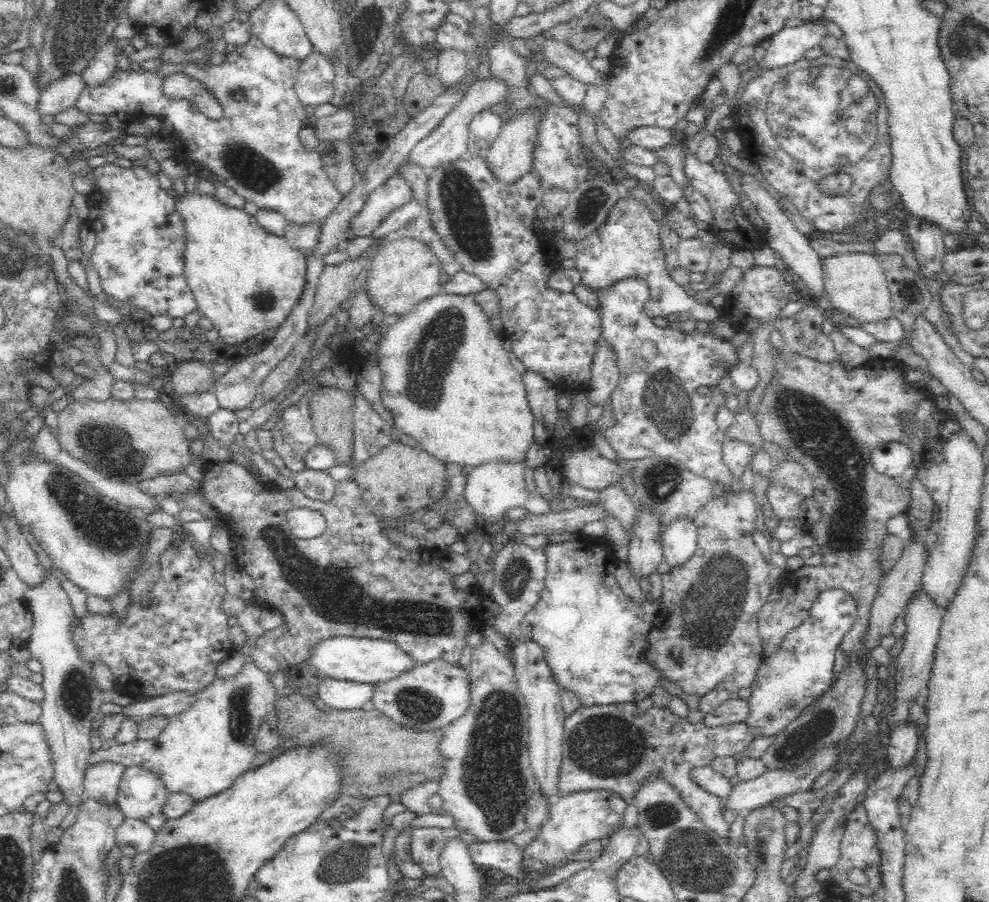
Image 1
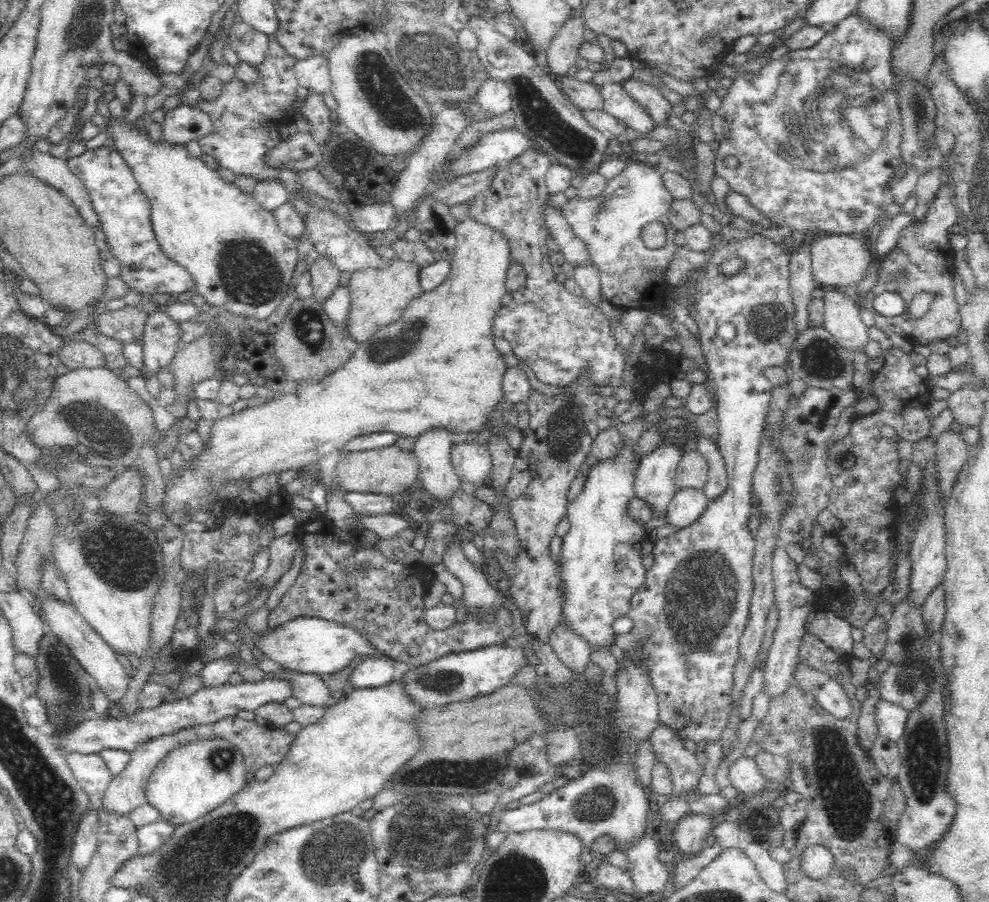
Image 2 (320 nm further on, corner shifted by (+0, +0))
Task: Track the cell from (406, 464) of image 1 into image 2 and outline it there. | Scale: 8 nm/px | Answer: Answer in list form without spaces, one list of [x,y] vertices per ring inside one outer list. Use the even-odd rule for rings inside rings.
[[[396,444],[364,452],[342,454],[333,473],[334,479],[349,492],[368,492],[396,497],[420,481],[418,457]]]

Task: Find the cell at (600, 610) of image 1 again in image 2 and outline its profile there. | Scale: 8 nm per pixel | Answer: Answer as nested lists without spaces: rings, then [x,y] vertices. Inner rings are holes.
[[[623,446],[620,456],[614,460],[599,460],[597,465],[591,466],[586,476],[583,489],[572,502],[567,503],[566,515],[569,518],[568,532],[562,537],[562,552],[560,558],[554,561],[555,575],[559,582],[561,596],[561,616],[566,627],[574,635],[582,638],[588,647],[594,650],[609,650],[616,641],[617,634],[612,629],[613,622],[629,615],[633,594],[644,584],[647,571],[642,561],[642,546],[645,534],[650,525],[634,522],[626,514],[626,503],[634,497],[634,473],[639,462],[636,461],[637,447],[625,450]]]

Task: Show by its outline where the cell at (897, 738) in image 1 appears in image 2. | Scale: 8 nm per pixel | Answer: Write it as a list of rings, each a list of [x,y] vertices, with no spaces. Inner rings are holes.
[[[883,699],[876,705],[878,734],[888,741],[897,742],[904,736],[908,716],[905,708]]]

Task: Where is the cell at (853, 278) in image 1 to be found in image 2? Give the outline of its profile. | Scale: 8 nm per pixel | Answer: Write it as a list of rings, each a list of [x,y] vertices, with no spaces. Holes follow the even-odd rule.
[[[830,233],[826,236],[815,237],[809,251],[811,252],[811,272],[814,281],[821,287],[842,290],[842,292],[846,288],[854,289],[854,286],[858,286],[866,279],[870,264],[875,257],[861,237],[846,234]]]

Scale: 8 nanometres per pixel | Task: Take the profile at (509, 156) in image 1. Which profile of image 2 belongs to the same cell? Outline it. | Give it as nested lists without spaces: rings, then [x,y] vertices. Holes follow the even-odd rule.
[[[577,10],[573,18],[562,24],[546,50],[548,63],[545,69],[551,77],[557,80],[566,77],[570,66],[576,64],[579,59],[577,46],[584,40],[583,32],[584,22],[581,10]]]

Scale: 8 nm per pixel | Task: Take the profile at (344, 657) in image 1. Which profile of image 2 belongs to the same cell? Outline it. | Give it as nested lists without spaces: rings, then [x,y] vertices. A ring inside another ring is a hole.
[[[297,618],[266,636],[254,636],[254,643],[264,657],[280,664],[284,669],[318,676],[335,674],[349,666],[356,656],[382,657],[383,653],[365,636],[352,628],[330,623],[319,618]]]

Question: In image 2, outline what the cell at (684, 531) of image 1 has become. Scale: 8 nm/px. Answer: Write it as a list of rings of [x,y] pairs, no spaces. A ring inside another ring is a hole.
[[[684,488],[677,491],[664,516],[666,522],[674,528],[686,528],[700,518],[709,501],[703,490]]]

